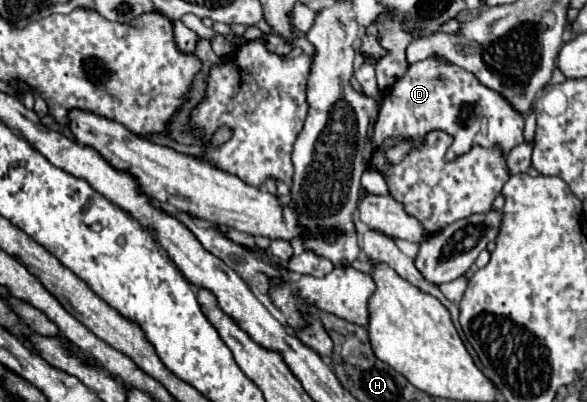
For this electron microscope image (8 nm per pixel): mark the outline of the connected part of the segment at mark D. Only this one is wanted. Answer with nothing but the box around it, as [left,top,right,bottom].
[373,58,523,164]

